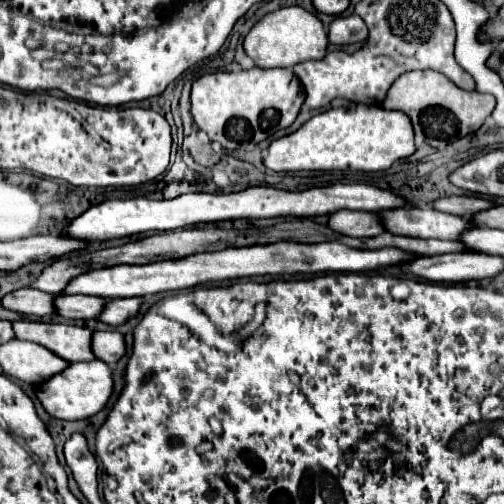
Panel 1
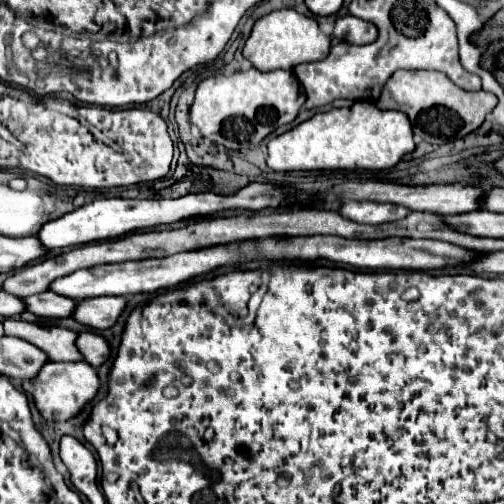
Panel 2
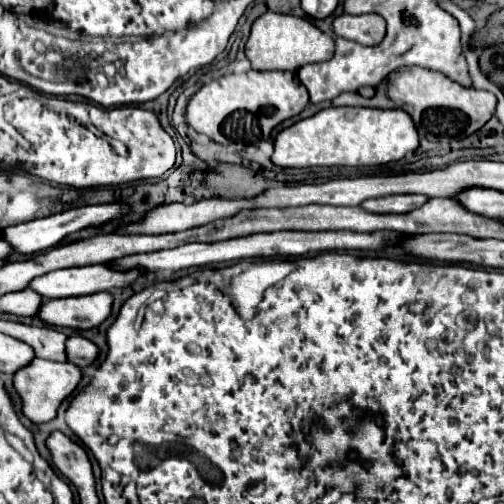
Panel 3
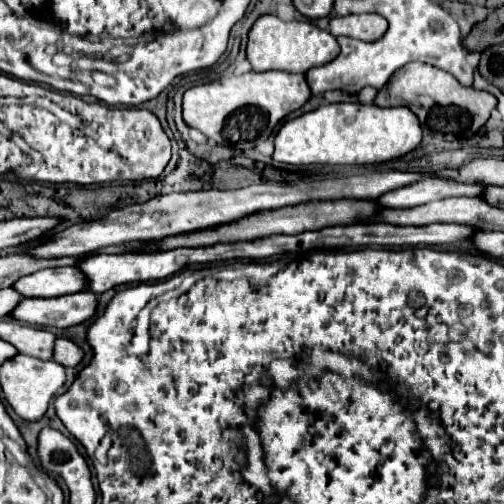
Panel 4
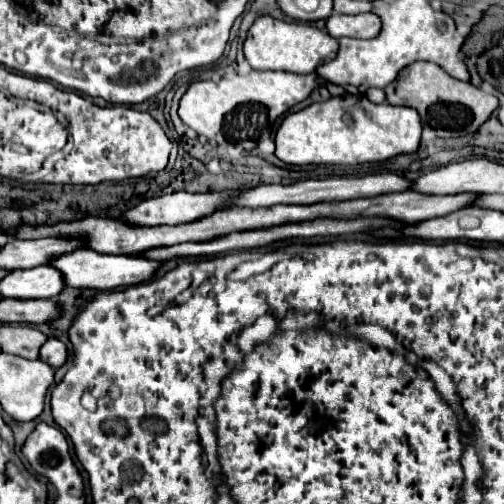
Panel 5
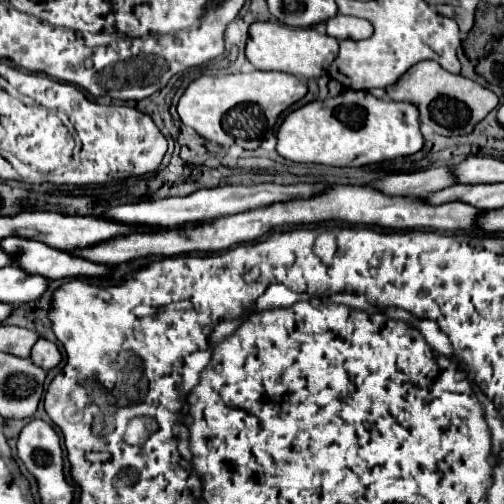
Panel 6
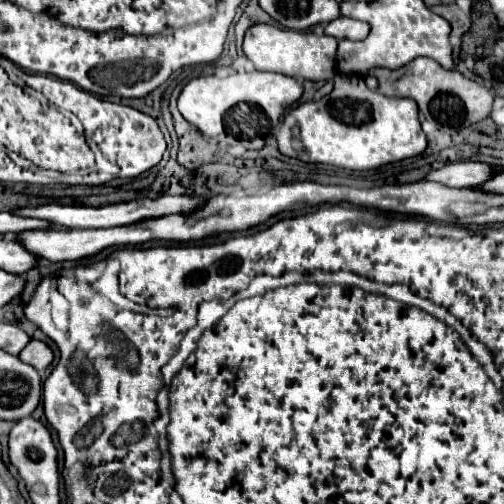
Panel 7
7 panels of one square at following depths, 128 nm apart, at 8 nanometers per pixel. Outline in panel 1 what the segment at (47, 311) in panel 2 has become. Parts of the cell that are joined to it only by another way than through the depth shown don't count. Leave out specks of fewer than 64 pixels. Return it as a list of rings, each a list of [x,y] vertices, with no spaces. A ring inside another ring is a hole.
[[[62,296],[56,298],[56,310],[64,318],[82,318],[92,320],[98,318],[108,304],[108,298],[100,296]]]

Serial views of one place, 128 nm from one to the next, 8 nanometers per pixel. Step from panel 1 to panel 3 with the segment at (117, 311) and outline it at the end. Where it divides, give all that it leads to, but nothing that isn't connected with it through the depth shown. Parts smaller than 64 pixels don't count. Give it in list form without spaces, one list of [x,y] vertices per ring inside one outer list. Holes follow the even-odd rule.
[[[96,292],[78,298],[46,300],[44,308],[40,308],[38,318],[54,326],[88,330],[108,320],[108,316],[112,314],[112,304],[114,296],[110,292]]]

